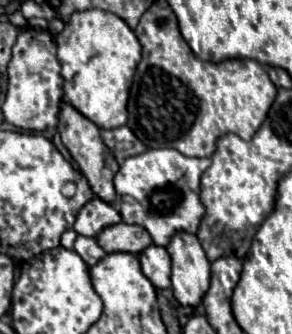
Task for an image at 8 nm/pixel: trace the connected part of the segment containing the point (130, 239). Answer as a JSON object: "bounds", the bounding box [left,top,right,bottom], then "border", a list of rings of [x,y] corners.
{"bounds":[96,222,152,254],"border":[[[118,222],[104,228],[96,236],[96,240],[100,248],[104,248],[106,252],[132,252],[132,254],[140,254],[146,246],[152,244],[152,238],[144,228],[126,222]]]}

